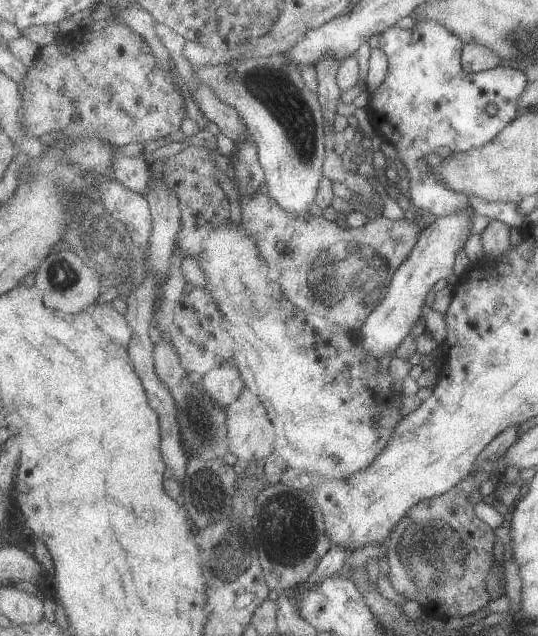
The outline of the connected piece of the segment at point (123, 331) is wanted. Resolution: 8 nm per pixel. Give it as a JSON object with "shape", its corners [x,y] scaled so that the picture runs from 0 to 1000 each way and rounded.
{"shape":[[[208,476],[178,478],[171,484],[169,492],[177,506],[199,524],[214,538],[240,547],[243,531],[247,531],[247,519],[236,506],[232,495],[217,491]]]}

